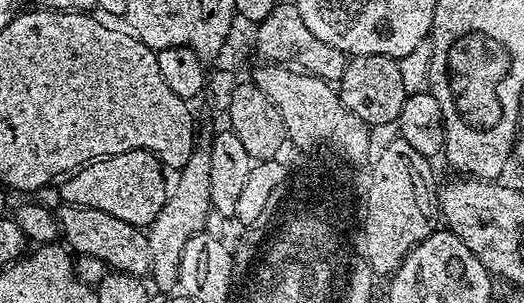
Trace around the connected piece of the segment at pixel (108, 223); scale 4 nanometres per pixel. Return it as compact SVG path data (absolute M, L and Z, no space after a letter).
M64 203L58 206L55 220L60 236L74 254L86 253L89 257L98 257L109 264L110 270L130 273L132 277L144 278L149 273L149 242L142 234L141 237L137 234L140 233L138 226L123 223L123 219L115 219L115 215L107 215L107 211Z

